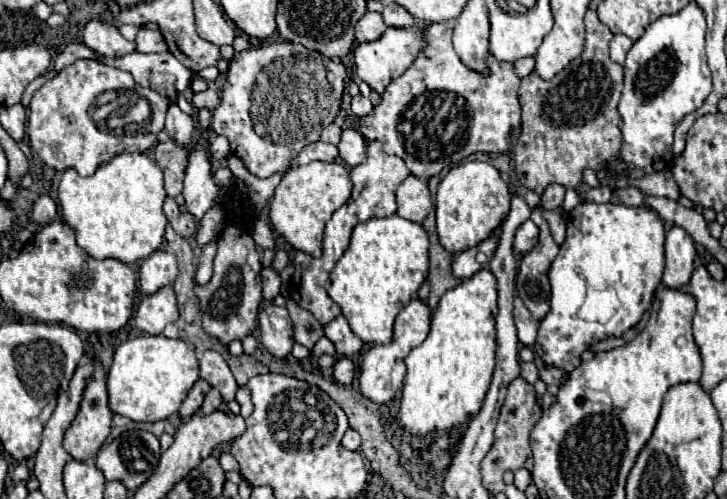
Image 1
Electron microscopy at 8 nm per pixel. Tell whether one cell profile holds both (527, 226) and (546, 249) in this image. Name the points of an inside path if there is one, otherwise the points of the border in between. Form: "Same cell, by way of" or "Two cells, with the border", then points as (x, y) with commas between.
Two cells, with the border (519, 258), (529, 253), (539, 241), (540, 228), (531, 218)

